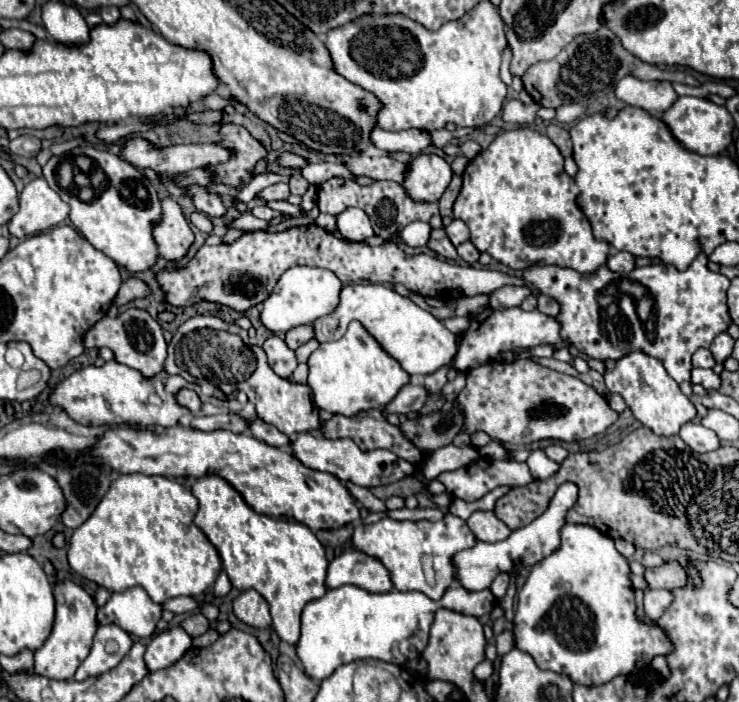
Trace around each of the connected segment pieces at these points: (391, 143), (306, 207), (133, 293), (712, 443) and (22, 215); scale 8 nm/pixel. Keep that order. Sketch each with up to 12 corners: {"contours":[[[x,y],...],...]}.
{"contours":[[[424,130],[370,132],[370,142],[386,152],[418,154],[430,146]],[[316,186],[302,196],[300,210],[308,214],[316,206]],[[130,276],[122,282],[114,304],[124,306],[134,298],[144,298],[148,286]],[[694,422],[678,436],[696,452],[712,452],[720,440],[712,430]],[[44,178],[28,182],[10,234],[32,236],[58,226],[68,204]]]}

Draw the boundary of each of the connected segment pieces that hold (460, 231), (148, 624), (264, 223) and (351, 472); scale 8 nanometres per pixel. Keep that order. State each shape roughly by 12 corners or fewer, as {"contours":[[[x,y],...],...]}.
{"contours":[[[462,220],[446,226],[454,246],[470,238],[470,230]],[[144,588],[112,594],[100,624],[154,634],[162,606]],[[250,212],[228,222],[242,232],[268,230],[270,222]],[[298,434],[292,454],[342,482],[376,488],[414,474],[390,450]]]}

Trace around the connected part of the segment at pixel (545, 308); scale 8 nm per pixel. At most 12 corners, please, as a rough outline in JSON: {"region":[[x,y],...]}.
{"region":[[546,295],[537,296],[537,309],[555,317],[560,304]]}

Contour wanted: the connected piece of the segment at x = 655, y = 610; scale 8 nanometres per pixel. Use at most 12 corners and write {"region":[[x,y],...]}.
{"region":[[668,590],[644,592],[644,614],[656,622],[670,604]]}

